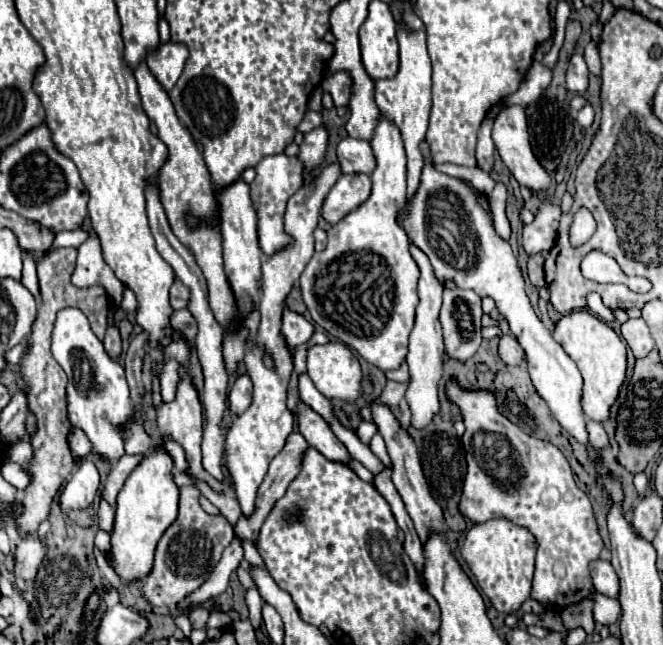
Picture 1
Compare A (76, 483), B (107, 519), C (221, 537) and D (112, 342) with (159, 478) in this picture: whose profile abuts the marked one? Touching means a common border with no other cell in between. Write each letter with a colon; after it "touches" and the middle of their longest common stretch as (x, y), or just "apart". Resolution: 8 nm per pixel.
A: apart
B: touches (113, 522)
C: touches (162, 534)
D: apart

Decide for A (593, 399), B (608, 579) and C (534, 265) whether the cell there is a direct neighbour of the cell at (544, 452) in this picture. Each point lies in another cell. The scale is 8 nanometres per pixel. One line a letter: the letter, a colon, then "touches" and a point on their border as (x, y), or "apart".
A: apart
B: touches (590, 573)
C: apart

